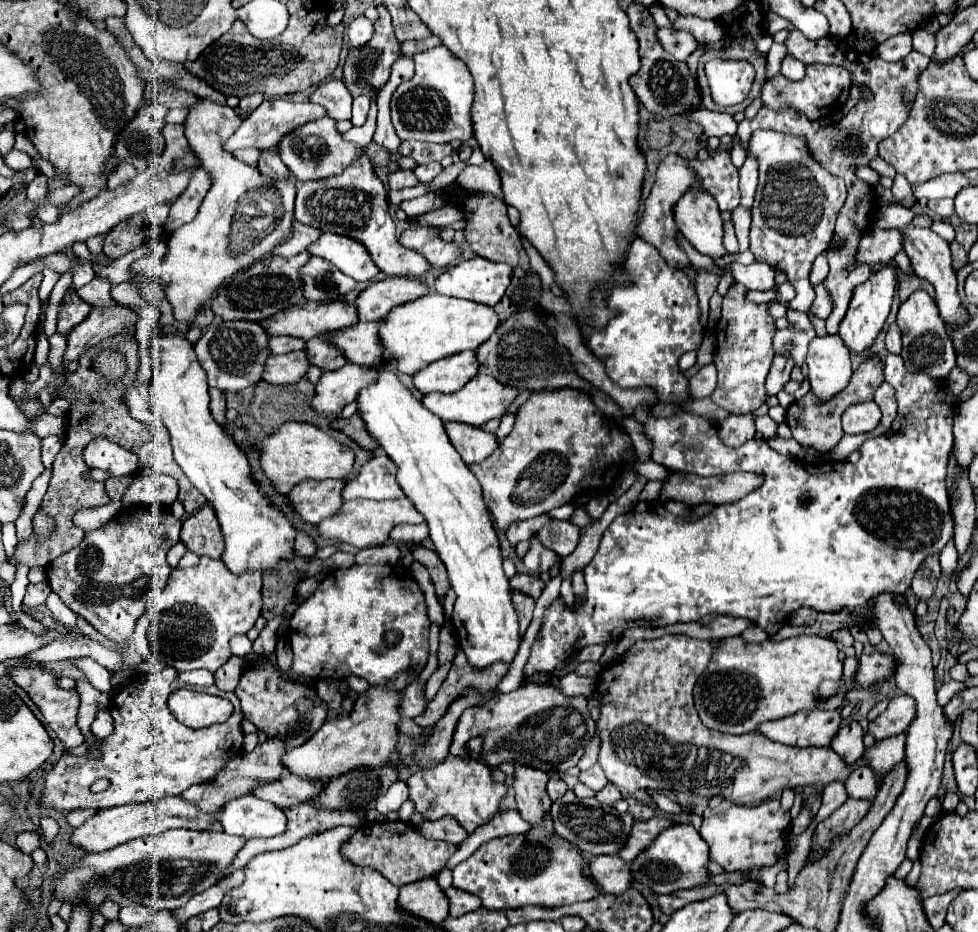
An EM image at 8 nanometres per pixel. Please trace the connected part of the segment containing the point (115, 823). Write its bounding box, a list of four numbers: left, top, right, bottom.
[70,797,218,853]

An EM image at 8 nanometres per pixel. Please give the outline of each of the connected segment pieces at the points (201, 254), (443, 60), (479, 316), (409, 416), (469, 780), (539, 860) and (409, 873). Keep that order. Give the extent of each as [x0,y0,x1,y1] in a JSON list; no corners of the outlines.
[[132,99,298,323],[392,45,474,143],[380,291,498,375],[358,365,520,669],[406,757,506,835],[452,815,598,911],[340,821,456,887]]

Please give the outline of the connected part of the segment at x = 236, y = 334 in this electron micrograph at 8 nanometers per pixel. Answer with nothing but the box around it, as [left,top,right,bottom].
[194,321,270,391]

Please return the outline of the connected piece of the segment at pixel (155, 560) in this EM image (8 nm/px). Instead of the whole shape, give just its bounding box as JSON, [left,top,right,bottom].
[46,505,182,649]

